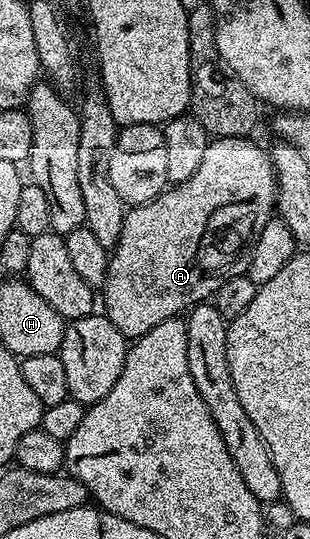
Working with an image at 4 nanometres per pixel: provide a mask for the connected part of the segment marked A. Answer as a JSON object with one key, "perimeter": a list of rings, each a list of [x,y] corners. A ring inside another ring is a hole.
{"perimeter":[[[248,137],[209,140],[206,155],[198,171],[171,187],[145,205],[131,206],[125,212],[122,235],[108,259],[108,274],[102,290],[102,309],[122,331],[126,339],[146,335],[158,323],[180,317],[197,303],[215,298],[224,283],[248,272],[252,248],[256,246],[262,227],[273,220],[276,203],[276,169],[267,148],[255,145]]]}

